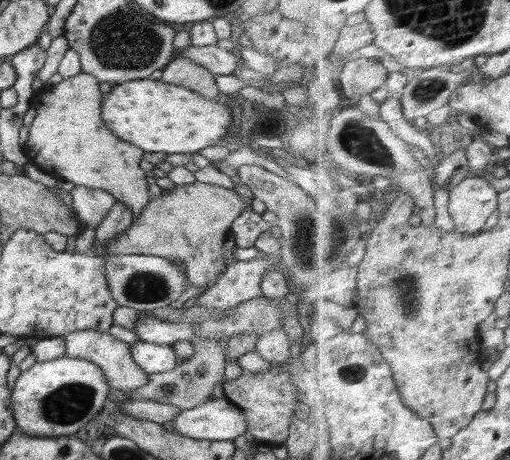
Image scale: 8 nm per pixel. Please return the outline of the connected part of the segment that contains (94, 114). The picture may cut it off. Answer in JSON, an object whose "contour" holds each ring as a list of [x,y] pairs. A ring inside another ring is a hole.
{"contour":[[[80,73],[61,80],[50,90],[39,92],[34,97],[32,104],[36,109],[36,118],[29,127],[29,135],[23,147],[32,164],[36,164],[47,174],[73,182],[77,186],[100,188],[110,192],[117,201],[129,206],[134,221],[143,214],[146,204],[151,199],[147,193],[148,183],[145,180],[145,171],[139,167],[144,150],[121,140],[105,126],[101,116],[104,95],[99,91],[99,83],[93,76]]]}

